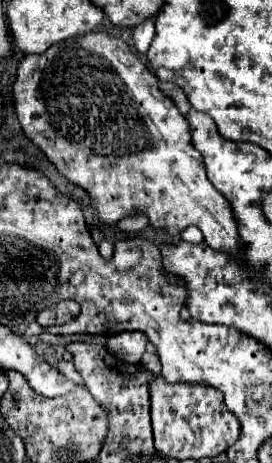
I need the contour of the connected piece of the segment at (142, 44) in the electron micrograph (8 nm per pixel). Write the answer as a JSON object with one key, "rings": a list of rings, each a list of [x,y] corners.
{"rings":[[[148,19],[148,23],[134,27],[134,45],[138,49],[138,53],[146,53],[150,47],[150,41],[154,37],[154,19]]]}

